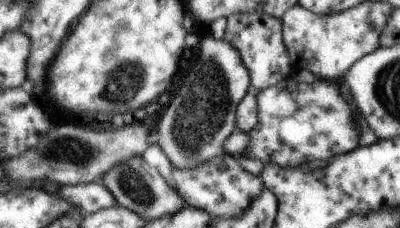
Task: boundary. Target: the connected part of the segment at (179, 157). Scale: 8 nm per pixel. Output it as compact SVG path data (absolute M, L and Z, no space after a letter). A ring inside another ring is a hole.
M206 36L196 49L199 51L198 60L192 76L184 80L168 110L164 110L164 116L154 126L159 134L158 145L178 170L208 164L208 160L219 159L226 154L223 143L234 131L236 107L250 86L248 69L227 40Z

